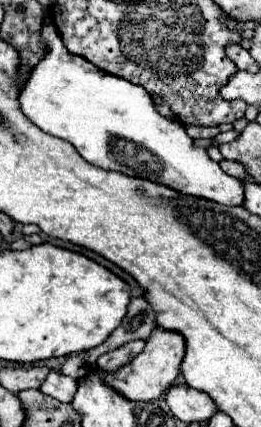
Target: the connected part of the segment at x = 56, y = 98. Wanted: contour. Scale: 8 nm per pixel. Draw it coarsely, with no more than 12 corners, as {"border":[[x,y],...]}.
{"border":[[53,22],[21,110],[97,168],[243,204],[243,182]]}

